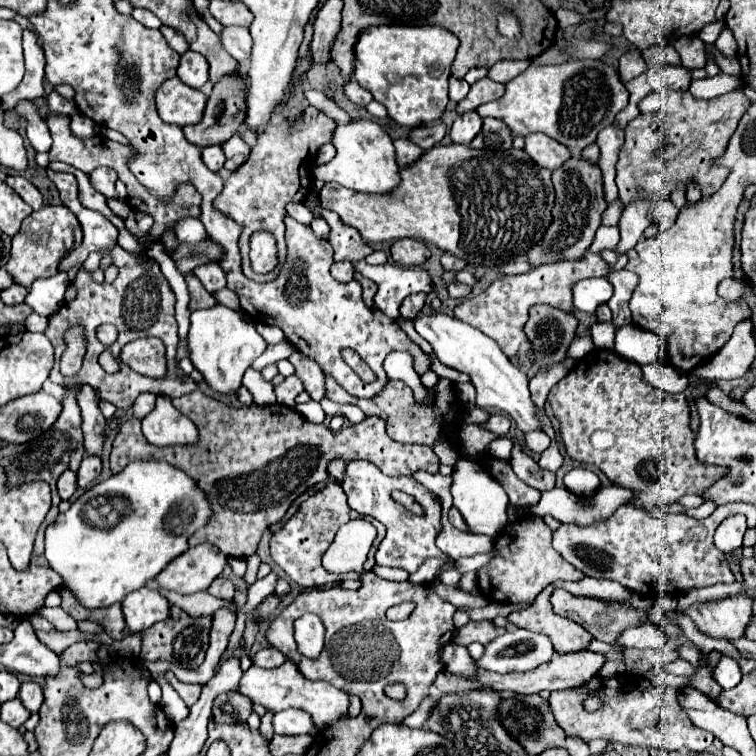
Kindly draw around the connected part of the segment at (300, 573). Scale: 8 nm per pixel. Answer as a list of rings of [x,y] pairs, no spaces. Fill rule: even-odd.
[[[335,481],[327,483],[325,489],[321,489],[319,493],[315,493],[313,497],[309,497],[301,507],[299,511],[277,531],[273,533],[271,537],[271,557],[273,561],[291,577],[291,581],[295,581],[297,585],[301,585],[303,589],[317,589],[317,587],[331,587],[343,579],[359,579],[359,575],[355,571],[351,573],[329,573],[327,569],[323,569],[321,565],[321,557],[323,553],[329,549],[329,545],[333,543],[333,537],[337,533],[337,529],[347,523],[349,519],[355,519],[355,517],[361,517],[369,521],[376,529],[377,536],[375,543],[373,543],[373,549],[369,553],[369,559],[365,561],[364,570],[369,571],[373,565],[375,565],[375,559],[373,559],[373,553],[377,551],[381,539],[385,537],[385,527],[379,523],[375,518],[368,515],[359,515],[355,513],[349,503],[347,503],[347,495],[343,491],[343,487]]]

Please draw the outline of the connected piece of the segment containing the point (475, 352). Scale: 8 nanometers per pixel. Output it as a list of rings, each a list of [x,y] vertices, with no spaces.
[[[433,311],[431,315],[421,313],[415,319],[415,331],[431,343],[435,357],[443,365],[471,377],[471,383],[477,389],[477,407],[495,407],[499,411],[505,411],[523,433],[543,431],[543,425],[539,421],[539,407],[531,401],[531,393],[527,389],[529,377],[507,359],[507,355],[495,341],[491,341],[491,337],[487,337],[483,331],[477,331],[473,325],[439,311]]]

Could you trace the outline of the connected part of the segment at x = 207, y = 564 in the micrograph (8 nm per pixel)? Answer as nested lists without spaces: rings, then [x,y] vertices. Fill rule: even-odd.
[[[203,543],[189,547],[187,553],[173,559],[157,577],[161,589],[169,589],[181,595],[205,591],[225,569],[227,555],[215,545]]]

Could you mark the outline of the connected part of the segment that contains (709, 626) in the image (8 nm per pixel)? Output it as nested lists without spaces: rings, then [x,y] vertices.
[[[747,595],[727,597],[715,603],[691,607],[687,615],[695,621],[697,629],[709,637],[725,639],[729,643],[741,639],[753,617],[751,599]]]

